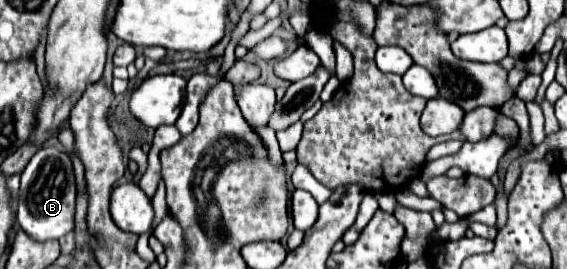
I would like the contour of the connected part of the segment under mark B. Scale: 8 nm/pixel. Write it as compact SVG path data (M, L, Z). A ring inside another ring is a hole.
M53 146L37 150L21 174L19 208L17 208L19 226L39 242L65 236L67 232L73 230L75 194L77 188L75 188L71 158Z

